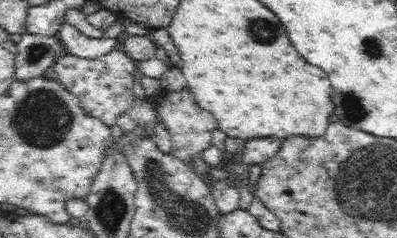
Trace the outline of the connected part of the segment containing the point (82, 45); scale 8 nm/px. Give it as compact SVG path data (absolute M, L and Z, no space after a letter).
M64 22L57 32L57 37L66 47L68 54L96 60L98 57L111 53L115 48L119 47L124 36L119 36L116 39L91 39L78 31L74 25Z

